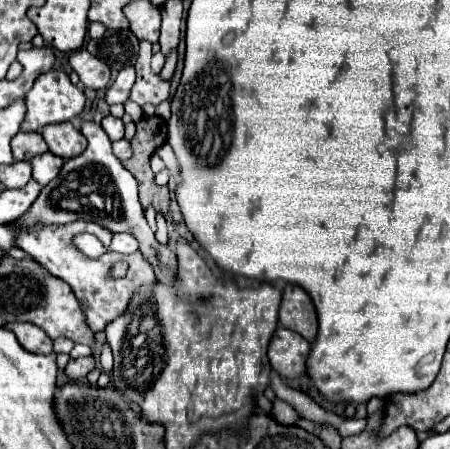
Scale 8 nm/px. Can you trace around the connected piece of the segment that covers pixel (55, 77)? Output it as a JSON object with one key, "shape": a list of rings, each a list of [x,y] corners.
{"shape":[[[48,71],[48,73],[42,73],[32,89],[24,95],[24,101],[26,101],[26,117],[24,117],[24,123],[22,123],[22,131],[24,133],[32,133],[32,131],[40,131],[42,127],[50,125],[50,123],[64,123],[64,121],[70,121],[72,117],[80,115],[82,109],[84,109],[84,93],[70,83],[68,75],[64,71]]]}

